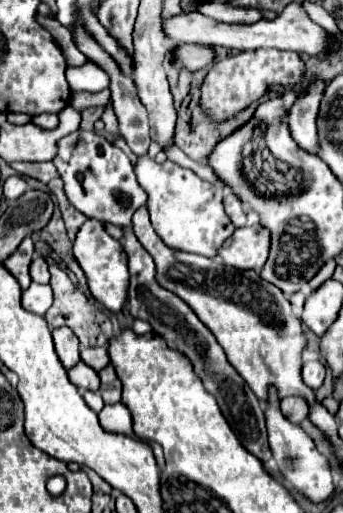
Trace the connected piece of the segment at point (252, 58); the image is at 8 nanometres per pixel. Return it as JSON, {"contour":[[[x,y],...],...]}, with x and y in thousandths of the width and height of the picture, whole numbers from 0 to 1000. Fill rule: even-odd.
{"contour":[[[743,96],[703,99],[679,111],[656,111],[621,123],[586,162],[586,216],[627,240],[679,232],[703,212],[726,209],[755,189],[778,185],[790,170],[854,173],[889,154],[889,123],[854,99]]]}

